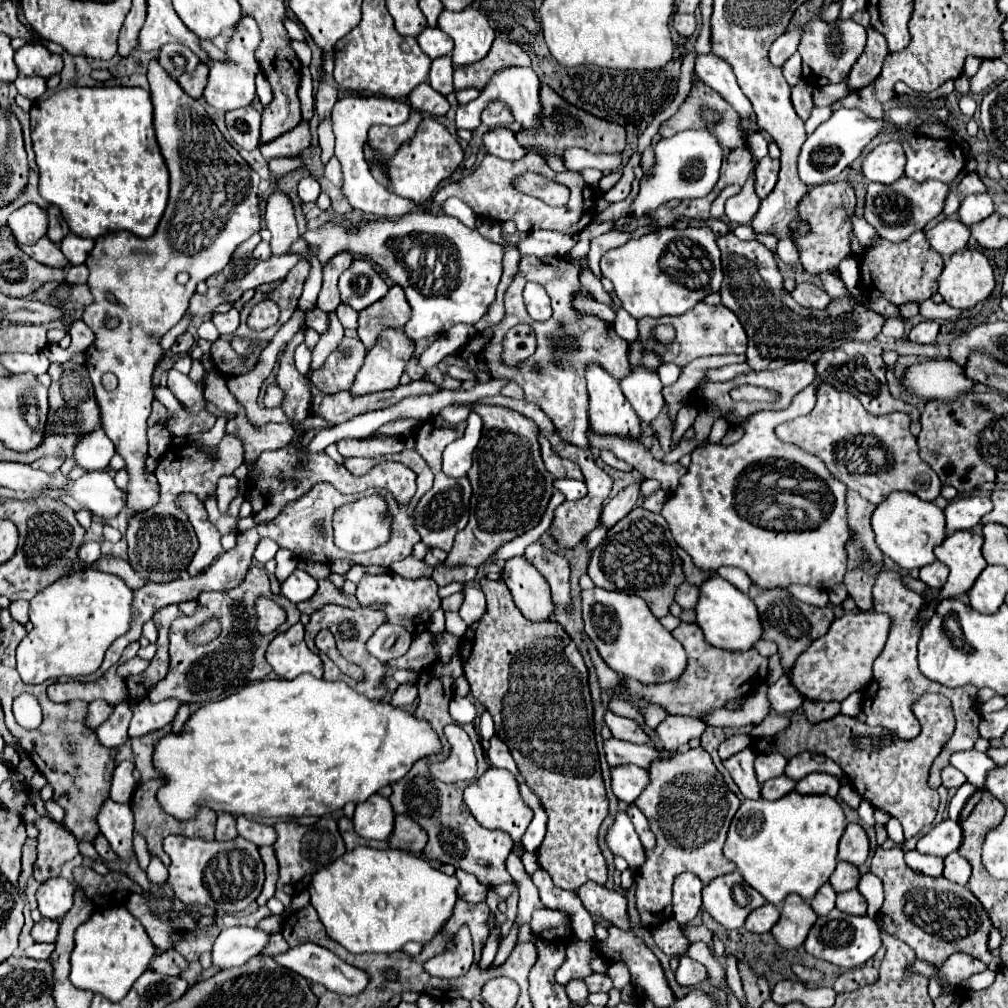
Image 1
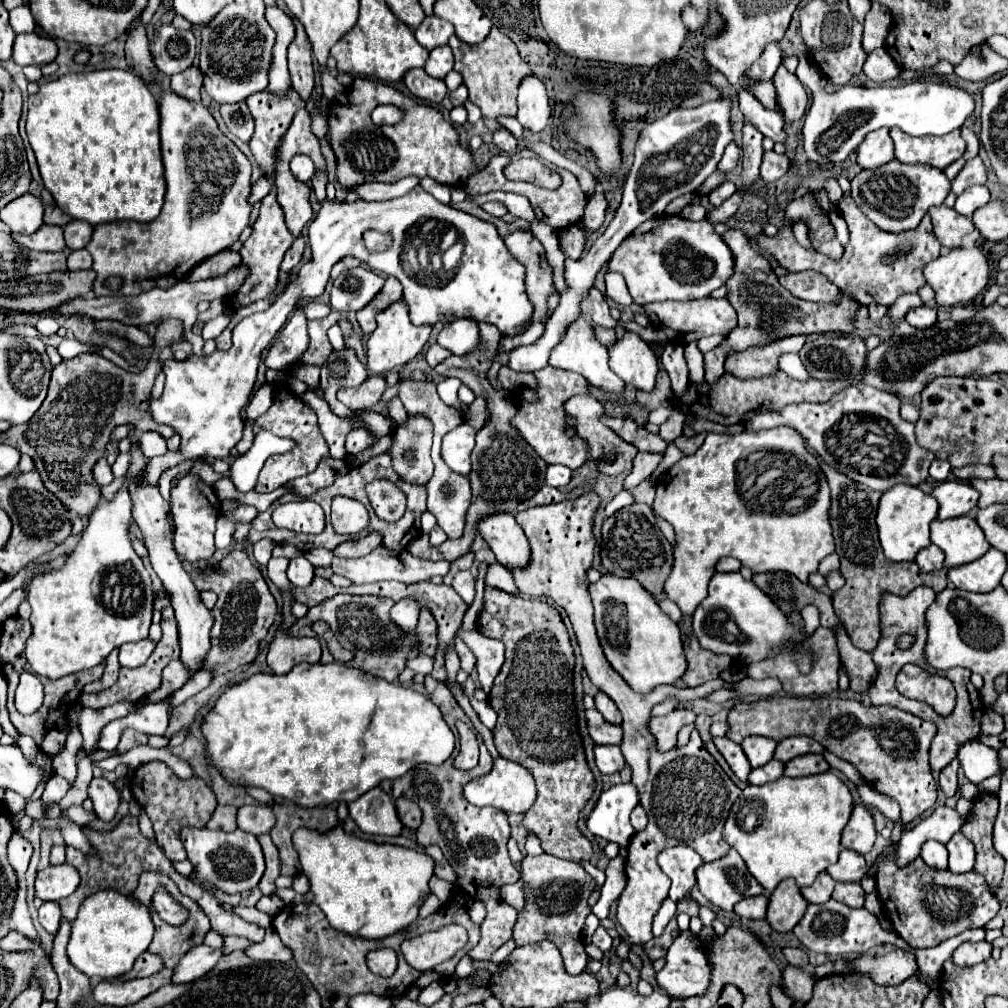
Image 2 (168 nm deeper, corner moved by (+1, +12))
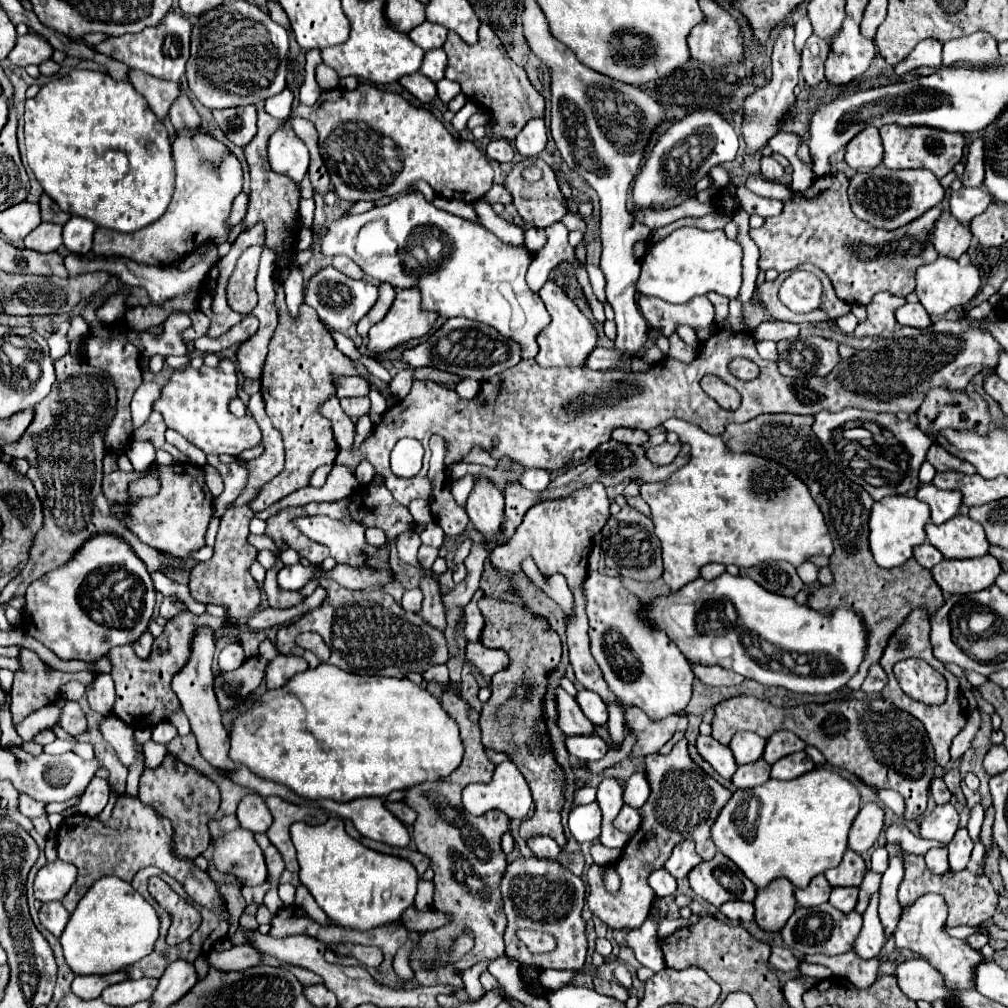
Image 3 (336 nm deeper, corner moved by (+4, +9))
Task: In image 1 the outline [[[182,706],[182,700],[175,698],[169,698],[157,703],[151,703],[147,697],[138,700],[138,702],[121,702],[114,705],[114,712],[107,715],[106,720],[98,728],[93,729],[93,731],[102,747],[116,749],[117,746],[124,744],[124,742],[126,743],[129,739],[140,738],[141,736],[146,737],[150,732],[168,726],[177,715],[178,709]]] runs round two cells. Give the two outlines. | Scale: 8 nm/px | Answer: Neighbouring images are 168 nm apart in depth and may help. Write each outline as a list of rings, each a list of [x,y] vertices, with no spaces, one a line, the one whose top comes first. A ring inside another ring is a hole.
[[[148,698],[130,703],[133,718],[127,730],[129,739],[140,738],[154,730],[160,730],[172,723],[183,706],[182,700],[169,698],[161,702],[151,703]]]
[[[121,702],[114,705],[114,712],[107,715],[106,720],[93,729],[95,737],[99,744],[105,748],[116,749],[129,740],[127,730],[129,728],[131,718],[133,718],[130,703]]]

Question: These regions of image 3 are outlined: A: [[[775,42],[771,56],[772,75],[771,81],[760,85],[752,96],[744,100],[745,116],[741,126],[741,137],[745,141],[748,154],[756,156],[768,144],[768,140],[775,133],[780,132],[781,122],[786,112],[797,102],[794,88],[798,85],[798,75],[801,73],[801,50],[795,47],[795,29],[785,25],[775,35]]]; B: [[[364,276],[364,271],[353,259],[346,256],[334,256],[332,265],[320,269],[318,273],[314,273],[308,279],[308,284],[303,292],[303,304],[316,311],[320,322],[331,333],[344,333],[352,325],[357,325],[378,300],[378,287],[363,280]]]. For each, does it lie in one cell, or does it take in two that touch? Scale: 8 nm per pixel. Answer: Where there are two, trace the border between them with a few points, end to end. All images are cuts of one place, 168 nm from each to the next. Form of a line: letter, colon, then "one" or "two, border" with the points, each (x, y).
A: one
B: two, border (331, 265), (347, 276), (362, 280)

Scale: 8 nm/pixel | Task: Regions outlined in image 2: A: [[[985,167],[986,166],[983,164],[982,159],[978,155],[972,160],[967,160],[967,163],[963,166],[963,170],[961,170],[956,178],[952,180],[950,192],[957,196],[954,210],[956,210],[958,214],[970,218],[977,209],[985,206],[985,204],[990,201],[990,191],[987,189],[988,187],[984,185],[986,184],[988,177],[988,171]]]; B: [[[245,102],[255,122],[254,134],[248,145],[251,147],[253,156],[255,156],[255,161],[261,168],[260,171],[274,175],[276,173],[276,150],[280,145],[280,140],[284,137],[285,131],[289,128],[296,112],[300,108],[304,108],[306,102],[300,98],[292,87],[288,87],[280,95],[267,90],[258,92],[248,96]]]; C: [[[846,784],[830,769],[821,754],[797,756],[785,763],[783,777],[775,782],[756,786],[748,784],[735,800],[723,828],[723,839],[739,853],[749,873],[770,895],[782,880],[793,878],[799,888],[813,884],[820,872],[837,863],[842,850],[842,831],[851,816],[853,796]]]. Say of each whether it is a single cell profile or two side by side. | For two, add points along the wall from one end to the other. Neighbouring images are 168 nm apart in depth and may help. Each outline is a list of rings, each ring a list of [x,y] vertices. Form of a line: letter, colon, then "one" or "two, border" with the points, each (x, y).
A: two, border (983, 185), (968, 185), (957, 196)
B: one
C: two, border (830, 771), (801, 777), (784, 775)

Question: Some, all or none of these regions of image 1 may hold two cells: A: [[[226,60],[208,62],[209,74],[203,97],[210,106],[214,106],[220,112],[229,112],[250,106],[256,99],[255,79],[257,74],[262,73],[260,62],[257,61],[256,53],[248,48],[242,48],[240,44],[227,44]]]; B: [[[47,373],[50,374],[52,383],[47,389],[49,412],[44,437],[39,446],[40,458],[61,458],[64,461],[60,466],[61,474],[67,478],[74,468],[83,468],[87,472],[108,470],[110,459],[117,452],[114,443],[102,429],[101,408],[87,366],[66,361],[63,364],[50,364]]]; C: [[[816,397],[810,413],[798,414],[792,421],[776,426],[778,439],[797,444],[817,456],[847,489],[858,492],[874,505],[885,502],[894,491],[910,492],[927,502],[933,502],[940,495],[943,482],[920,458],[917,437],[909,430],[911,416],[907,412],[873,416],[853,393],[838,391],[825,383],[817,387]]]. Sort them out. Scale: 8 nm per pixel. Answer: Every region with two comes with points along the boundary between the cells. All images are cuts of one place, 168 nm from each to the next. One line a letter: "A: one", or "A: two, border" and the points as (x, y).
A: one
B: two, border (101, 429), (98, 428), (83, 435), (73, 447), (72, 456), (64, 461)
C: one

